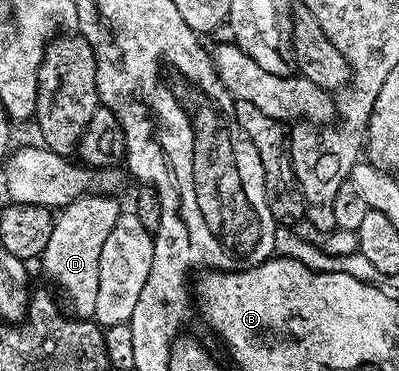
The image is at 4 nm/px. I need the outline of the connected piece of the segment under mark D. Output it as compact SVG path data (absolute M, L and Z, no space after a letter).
M86 193L84 197L76 197L71 204L65 206L54 216L51 239L47 239L47 247L42 251L39 264L45 273L65 292L69 300L72 316L78 319L89 319L95 311L95 295L99 295L99 255L103 252L103 243L107 243L107 235L111 235L111 227L122 215L122 206L117 206L118 198L103 193Z

